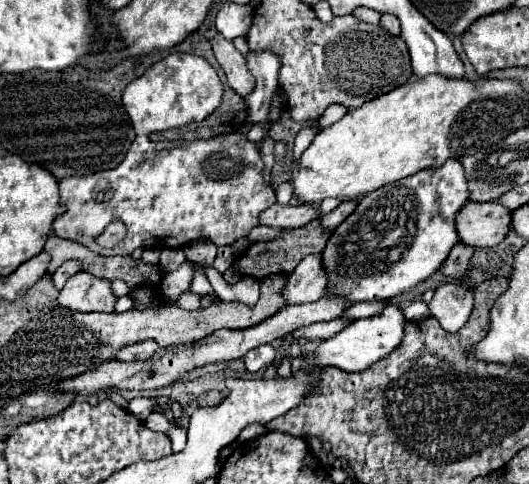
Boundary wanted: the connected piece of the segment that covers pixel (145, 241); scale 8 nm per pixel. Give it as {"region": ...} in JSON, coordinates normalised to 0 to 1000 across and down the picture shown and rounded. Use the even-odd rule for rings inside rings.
{"region":[[[253,262],[253,269],[257,273],[257,285],[253,289],[253,295],[250,295],[250,304],[246,304],[246,316],[234,324],[234,333],[219,345],[219,349],[204,349],[204,353],[185,353],[185,357],[174,357],[174,362],[163,362],[163,366],[125,366],[125,370],[117,370],[113,374],[113,424],[121,424],[121,440],[113,440],[106,452],[102,452],[102,481],[110,486],[110,490],[121,490],[121,494],[136,494],[136,498],[147,498],[147,502],[155,502],[159,510],[166,510],[166,514],[174,514],[178,523],[185,523],[185,527],[234,527],[234,531],[242,531],[242,527],[250,527],[250,519],[253,514],[261,514],[261,510],[348,510],[348,506],[355,506],[359,498],[371,498],[371,494],[378,494],[378,490],[389,490],[389,494],[397,494],[405,506],[435,506],[435,502],[442,502],[446,494],[454,494],[454,490],[465,490],[469,481],[473,481],[473,473],[476,469],[484,469],[488,465],[488,444],[499,436],[499,432],[507,432],[510,424],[518,424],[522,419],[522,403],[518,403],[518,395],[507,386],[507,382],[499,382],[499,370],[495,370],[495,329],[491,329],[491,316],[488,316],[488,304],[480,300],[480,295],[469,295],[465,291],[465,283],[457,279],[457,275],[435,275],[435,279],[408,279],[408,283],[397,283],[397,287],[389,287],[389,291],[363,291],[363,295],[352,295],[352,293],[287,293],[282,287],[282,281],[289,273],[299,271],[257,271],[257,262]],[[212,452],[231,452],[234,457],[234,465],[238,465],[238,490],[234,490],[234,498],[227,502],[227,506],[219,506],[219,510],[212,510],[212,514],[193,514],[185,502],[181,502],[181,490],[197,477],[197,469],[212,457]]]}

